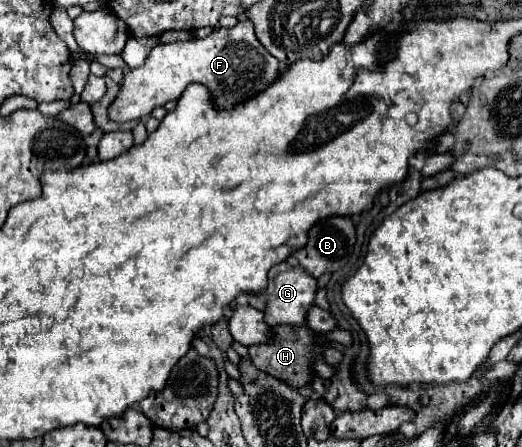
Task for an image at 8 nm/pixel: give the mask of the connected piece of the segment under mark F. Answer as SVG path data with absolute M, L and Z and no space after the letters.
M249 20L237 22L233 28L217 28L207 38L193 38L185 42L157 44L143 66L125 72L121 88L115 100L109 104L109 120L129 122L149 116L153 108L165 106L171 100L179 100L183 90L191 82L203 84L211 98L215 110L229 110L241 102L251 100L271 86L279 76L279 62L273 58L257 40L253 24Z

